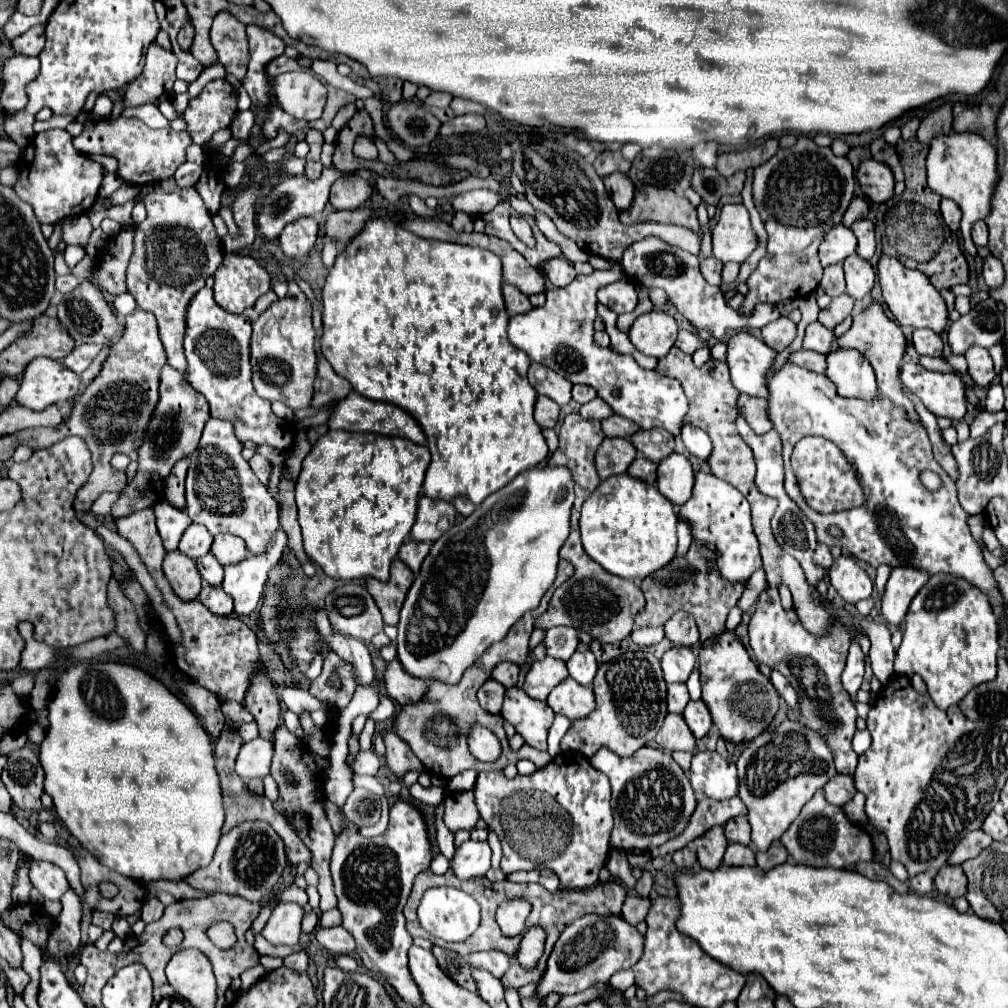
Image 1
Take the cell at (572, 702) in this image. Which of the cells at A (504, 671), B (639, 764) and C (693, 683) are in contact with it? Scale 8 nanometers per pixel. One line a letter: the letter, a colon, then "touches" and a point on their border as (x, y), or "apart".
A: apart
B: apart
C: apart

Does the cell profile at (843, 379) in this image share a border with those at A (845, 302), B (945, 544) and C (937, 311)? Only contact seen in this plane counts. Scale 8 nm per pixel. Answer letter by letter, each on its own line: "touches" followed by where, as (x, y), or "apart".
A: apart
B: touches (841, 394)
C: apart

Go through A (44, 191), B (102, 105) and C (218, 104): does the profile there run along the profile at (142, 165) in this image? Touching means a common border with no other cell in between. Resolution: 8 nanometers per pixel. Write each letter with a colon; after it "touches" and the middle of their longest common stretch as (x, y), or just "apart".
A: touches (77, 148)
B: touches (101, 119)
C: touches (190, 136)

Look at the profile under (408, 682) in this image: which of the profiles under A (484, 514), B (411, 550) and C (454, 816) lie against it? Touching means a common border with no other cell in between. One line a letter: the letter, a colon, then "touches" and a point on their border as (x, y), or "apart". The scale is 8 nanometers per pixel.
A: touches (409, 672)
B: apart
C: apart

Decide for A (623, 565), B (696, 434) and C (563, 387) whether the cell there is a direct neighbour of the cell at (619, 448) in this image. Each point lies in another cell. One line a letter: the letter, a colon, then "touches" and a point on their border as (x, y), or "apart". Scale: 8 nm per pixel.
A: touches (613, 475)
B: apart
C: apart

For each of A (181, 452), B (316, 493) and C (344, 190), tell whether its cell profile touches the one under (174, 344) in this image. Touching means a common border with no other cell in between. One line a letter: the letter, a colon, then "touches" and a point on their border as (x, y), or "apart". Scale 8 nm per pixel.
A: touches (176, 369)
B: apart
C: apart

